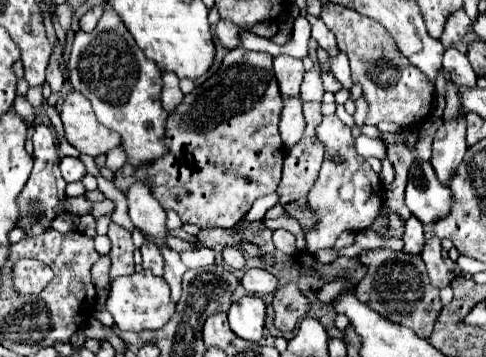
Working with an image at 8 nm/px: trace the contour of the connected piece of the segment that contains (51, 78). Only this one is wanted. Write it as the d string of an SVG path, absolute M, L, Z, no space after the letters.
M60 40L54 44L52 48L52 56L50 56L50 64L46 70L46 84L52 88L52 92L62 92L64 90L64 78L60 72L60 60L62 60L62 44Z

